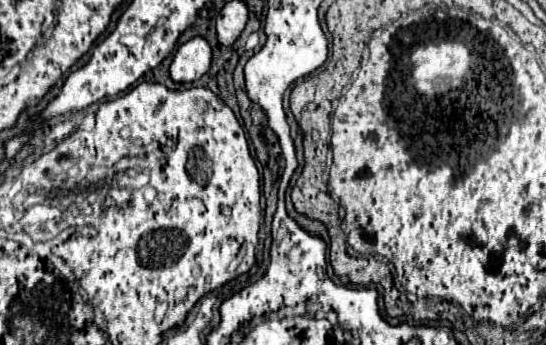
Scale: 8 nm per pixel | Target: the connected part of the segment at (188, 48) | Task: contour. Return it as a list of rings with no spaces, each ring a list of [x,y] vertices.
[[[202,36],[190,38],[176,50],[170,66],[170,76],[174,82],[194,82],[210,70],[210,62],[212,48],[208,40]]]

